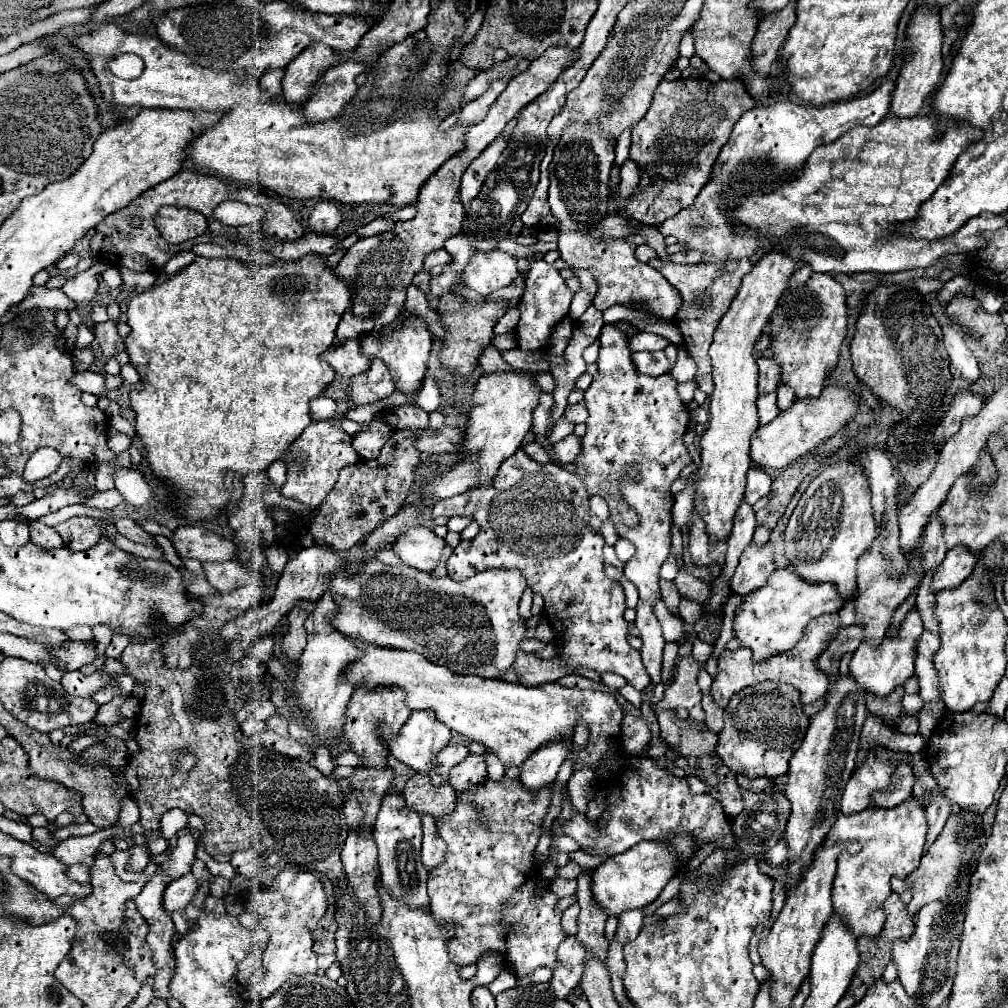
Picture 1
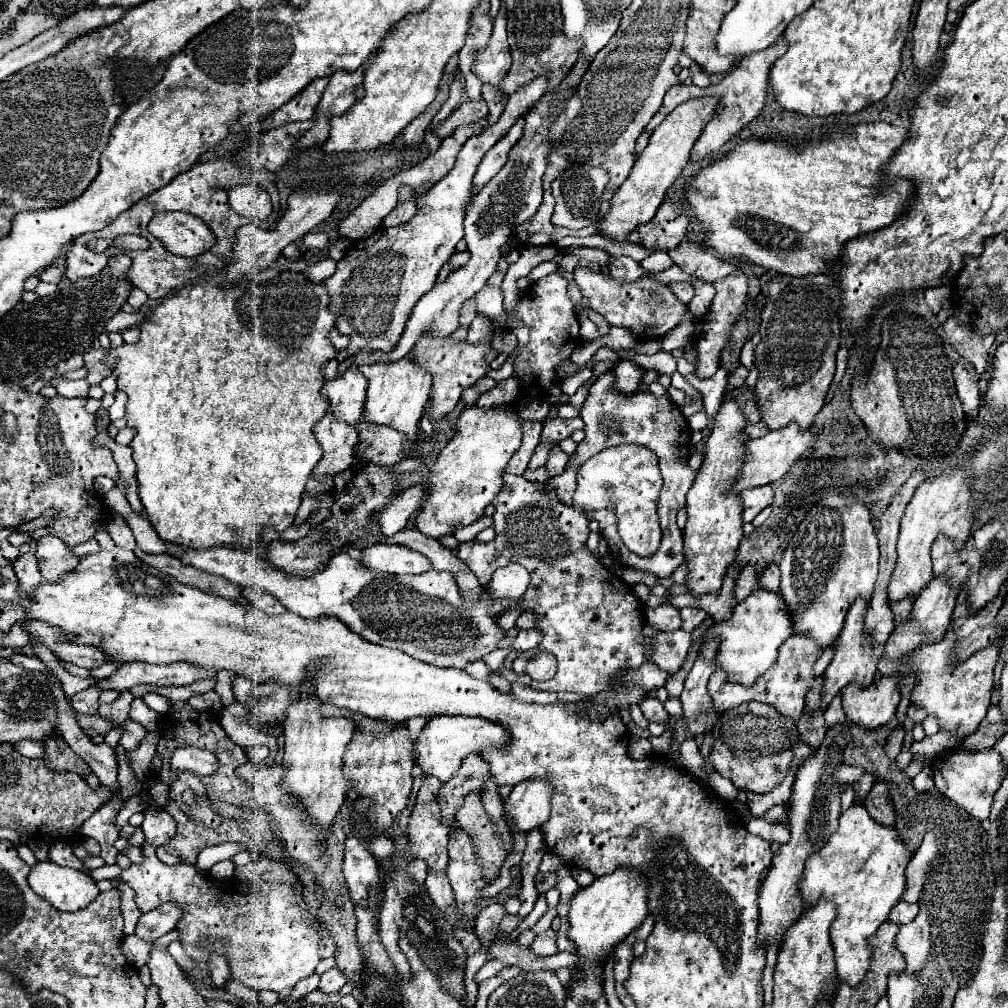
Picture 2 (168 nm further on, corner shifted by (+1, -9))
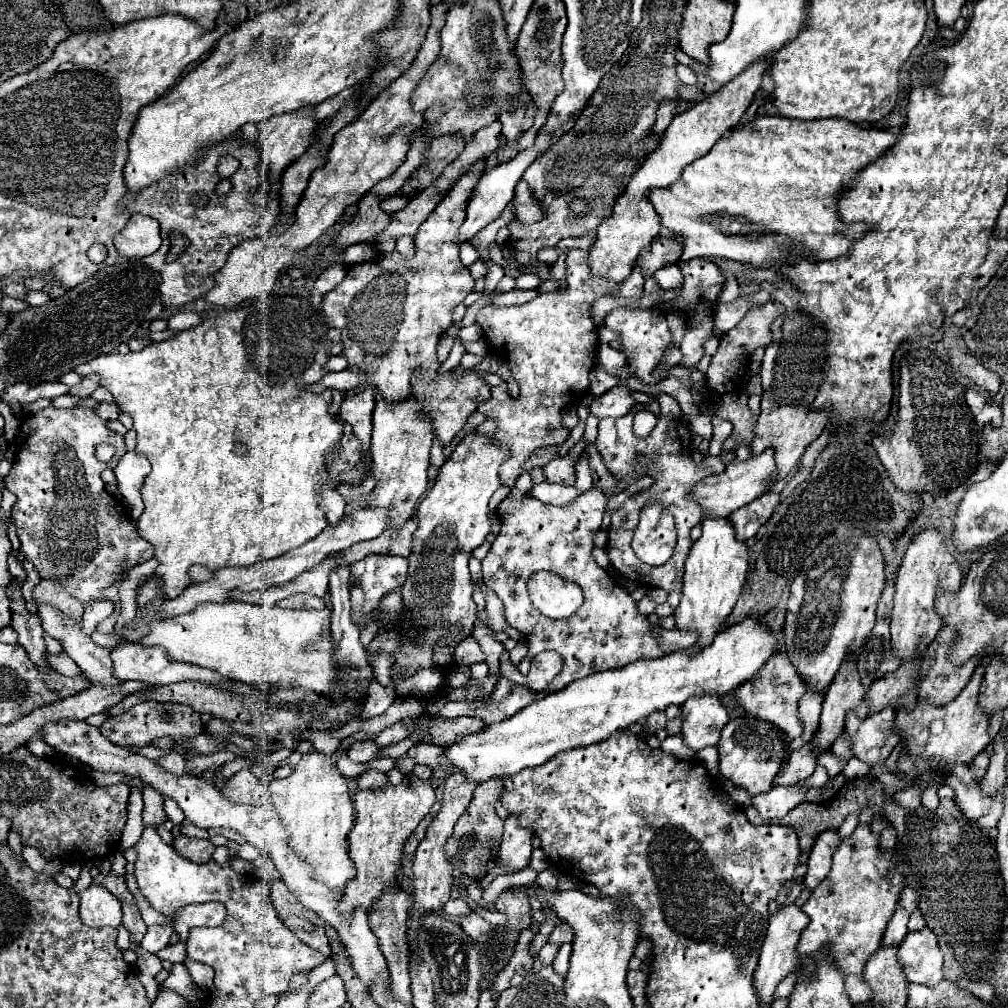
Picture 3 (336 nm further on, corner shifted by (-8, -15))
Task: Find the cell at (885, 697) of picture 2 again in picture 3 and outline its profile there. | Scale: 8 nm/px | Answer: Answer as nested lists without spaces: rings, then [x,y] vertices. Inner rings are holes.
[[[885,709],[867,719],[859,719],[855,713],[847,715],[845,731],[853,757],[861,759],[869,767],[885,763],[891,751],[899,743],[899,735],[893,731],[895,711]]]

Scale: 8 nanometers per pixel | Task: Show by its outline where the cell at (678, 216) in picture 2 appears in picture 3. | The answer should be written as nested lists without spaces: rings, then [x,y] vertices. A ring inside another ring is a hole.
[[[653,239],[651,247],[641,251],[637,257],[637,267],[641,267],[643,277],[651,277],[657,269],[675,265],[681,257],[681,245],[673,239]]]

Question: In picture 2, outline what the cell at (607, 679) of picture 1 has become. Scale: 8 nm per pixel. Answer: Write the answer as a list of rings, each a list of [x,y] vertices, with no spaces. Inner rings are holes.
[[[646,697],[644,701],[640,701],[640,709],[648,721],[654,721],[660,725],[668,725],[668,721],[670,721],[670,715],[666,713],[666,709],[662,707],[662,703],[658,699]]]

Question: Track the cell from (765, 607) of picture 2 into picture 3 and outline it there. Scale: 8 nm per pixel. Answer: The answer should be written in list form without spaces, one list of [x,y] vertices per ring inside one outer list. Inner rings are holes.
[[[745,619],[745,623],[721,631],[711,645],[695,655],[687,655],[687,649],[675,651],[659,659],[637,661],[623,669],[601,671],[573,681],[569,687],[533,701],[517,715],[491,723],[481,733],[449,745],[445,755],[457,769],[465,771],[469,781],[483,783],[491,777],[515,775],[525,767],[543,765],[567,749],[605,741],[611,733],[637,723],[641,717],[665,711],[669,705],[683,705],[693,695],[721,697],[753,679],[771,659],[773,647],[773,631],[755,619]]]

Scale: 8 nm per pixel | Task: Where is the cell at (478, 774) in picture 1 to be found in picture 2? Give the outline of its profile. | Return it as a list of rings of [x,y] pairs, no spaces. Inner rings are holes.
[[[470,793],[468,797],[464,797],[464,805],[456,813],[456,823],[472,835],[480,865],[484,867],[488,877],[494,877],[500,871],[508,851],[504,849],[502,835],[494,829],[494,821],[484,811],[480,793]]]

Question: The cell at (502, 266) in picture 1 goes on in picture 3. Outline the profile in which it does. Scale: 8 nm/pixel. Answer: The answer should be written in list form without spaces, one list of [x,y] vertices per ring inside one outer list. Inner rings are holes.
[[[569,251],[565,263],[569,283],[565,291],[541,293],[523,307],[493,309],[487,305],[477,313],[477,325],[483,329],[487,347],[505,353],[505,365],[521,391],[519,399],[514,400],[509,396],[506,384],[501,384],[492,388],[490,398],[478,407],[487,419],[491,417],[497,423],[497,443],[509,451],[507,463],[501,463],[499,467],[499,479],[507,487],[515,485],[517,477],[523,473],[521,463],[535,449],[561,445],[569,437],[569,429],[561,423],[561,409],[589,393],[589,371],[595,363],[599,341],[597,325],[591,319],[593,303],[609,293],[609,287],[615,295],[637,299],[643,295],[643,275],[637,267],[625,283],[611,283],[589,275],[587,251]],[[621,289],[625,289],[625,293]]]

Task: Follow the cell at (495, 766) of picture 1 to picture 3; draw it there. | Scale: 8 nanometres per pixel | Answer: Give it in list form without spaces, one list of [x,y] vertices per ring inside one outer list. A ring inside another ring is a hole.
[[[534,849],[531,855],[531,861],[529,867],[535,870],[537,873],[544,871],[550,865],[548,857],[545,855],[542,849]]]

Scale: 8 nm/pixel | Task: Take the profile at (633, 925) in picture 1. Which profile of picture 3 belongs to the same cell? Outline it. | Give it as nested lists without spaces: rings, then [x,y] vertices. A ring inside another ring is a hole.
[[[629,971],[629,973],[627,973],[627,987],[629,987],[631,997],[645,995],[645,987],[647,987],[647,973],[641,973],[641,971]]]

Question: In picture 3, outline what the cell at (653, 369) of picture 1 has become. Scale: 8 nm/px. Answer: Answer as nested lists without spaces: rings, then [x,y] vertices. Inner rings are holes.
[[[617,385],[611,391],[607,391],[605,395],[595,397],[589,409],[593,415],[603,419],[603,417],[623,417],[631,411],[633,405],[635,405],[635,401],[629,395],[629,389],[623,385]]]

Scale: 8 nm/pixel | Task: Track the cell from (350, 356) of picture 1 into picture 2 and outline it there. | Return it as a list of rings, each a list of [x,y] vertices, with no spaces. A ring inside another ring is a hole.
[[[350,365],[342,375],[326,381],[322,393],[330,399],[332,411],[346,423],[356,423],[362,417],[366,401],[368,379],[358,371],[356,365]]]

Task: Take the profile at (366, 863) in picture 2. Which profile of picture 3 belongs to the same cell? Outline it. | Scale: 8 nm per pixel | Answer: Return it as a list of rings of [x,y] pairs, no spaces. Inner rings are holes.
[[[385,889],[375,907],[369,911],[369,923],[373,933],[379,939],[379,949],[387,959],[387,967],[391,973],[393,997],[401,1003],[411,1003],[413,993],[409,991],[409,949],[407,949],[407,913],[409,913],[409,895],[393,889]]]

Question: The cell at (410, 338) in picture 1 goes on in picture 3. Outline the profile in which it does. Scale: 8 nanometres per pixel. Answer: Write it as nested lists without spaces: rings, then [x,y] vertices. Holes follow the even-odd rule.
[[[377,395],[377,405],[373,413],[373,433],[371,433],[371,475],[377,485],[367,499],[367,507],[385,507],[389,511],[389,529],[401,529],[413,515],[419,497],[427,489],[427,467],[431,449],[431,423],[421,411],[421,405],[409,397],[401,403],[385,403]]]

